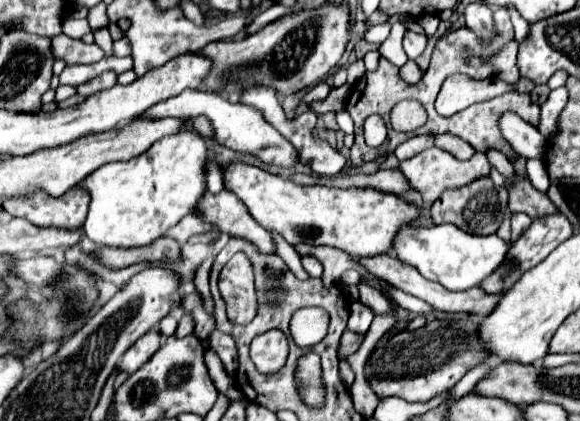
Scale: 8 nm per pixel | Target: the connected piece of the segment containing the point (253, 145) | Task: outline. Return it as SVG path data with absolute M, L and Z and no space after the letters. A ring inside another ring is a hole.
M187 89L181 95L177 95L173 99L167 99L167 101L161 101L161 103L153 105L151 109L147 109L143 113L143 117L149 117L149 119L181 117L185 121L189 121L195 115L207 115L211 119L213 129L215 129L215 137L217 137L219 145L223 145L223 147L229 147L229 149L241 151L241 153L251 153L259 161L273 163L273 165L283 165L283 167L291 167L293 163L299 161L297 149L277 129L273 129L255 107L241 105L241 103L229 103L227 99L223 99L223 97L219 97L217 93L211 93L211 91L203 91L203 89L191 91L191 89Z

